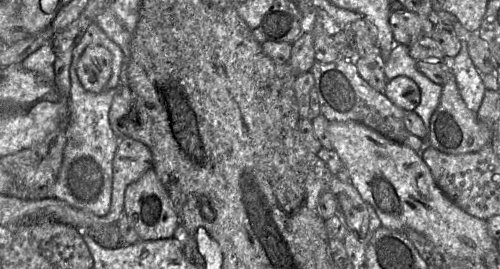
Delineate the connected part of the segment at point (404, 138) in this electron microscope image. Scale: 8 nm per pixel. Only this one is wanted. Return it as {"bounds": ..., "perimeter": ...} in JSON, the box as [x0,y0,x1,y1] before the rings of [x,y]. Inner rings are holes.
{"bounds":[310,57,424,152],"perimeter":[[[340,57],[330,63],[315,61],[310,71],[315,79],[321,112],[330,122],[357,121],[420,152],[424,140],[407,130],[404,123],[405,110],[396,106],[385,93],[370,86],[360,76],[354,60]]]}

